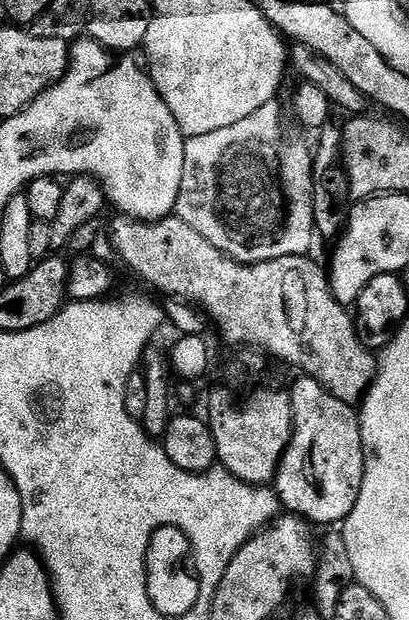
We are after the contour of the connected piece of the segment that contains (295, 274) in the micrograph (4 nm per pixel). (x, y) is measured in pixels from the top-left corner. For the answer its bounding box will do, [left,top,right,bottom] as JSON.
[111,213,377,405]

